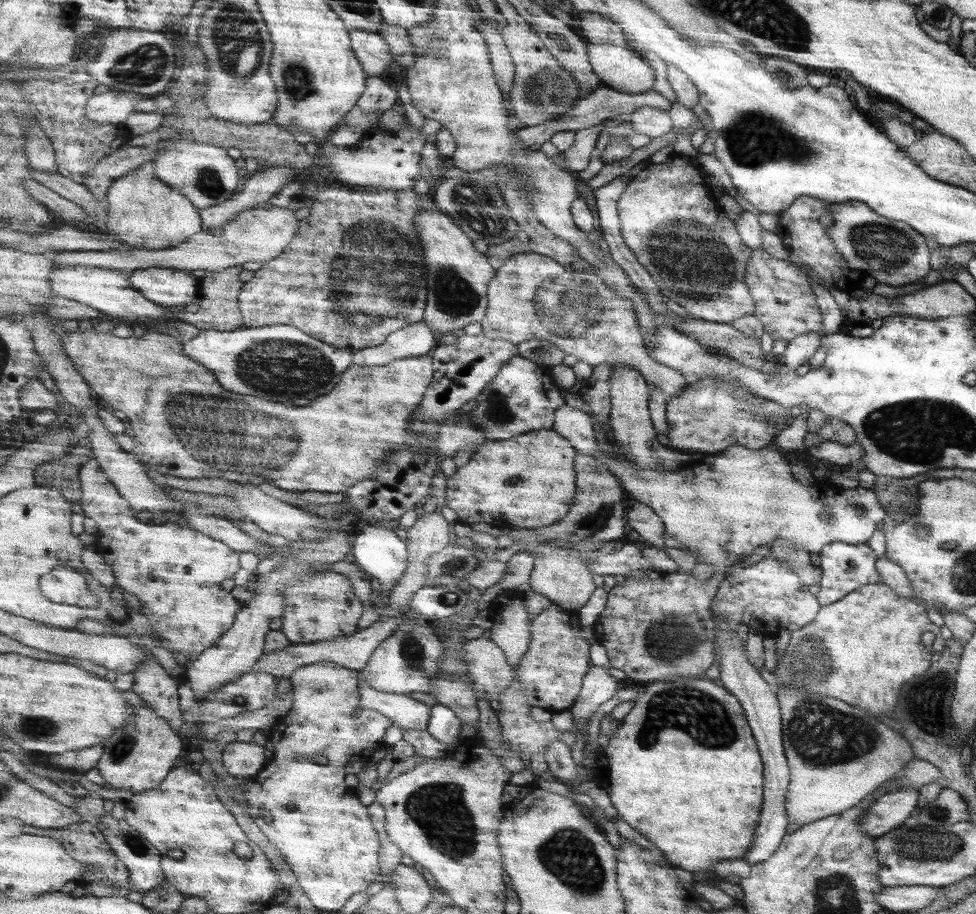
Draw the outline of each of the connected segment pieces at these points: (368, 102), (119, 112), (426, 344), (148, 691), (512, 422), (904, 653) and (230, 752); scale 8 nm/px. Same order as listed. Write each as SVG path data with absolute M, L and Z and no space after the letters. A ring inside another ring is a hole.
M371 76L367 80L367 92L361 96L361 102L357 108L361 108L365 114L385 114L393 106L399 104L399 90L397 86L389 86L383 78Z
M109 90L105 94L97 94L87 104L89 120L99 124L125 124L137 114L137 106L143 100L151 100L153 96L137 96L135 92L115 92Z
M425 322L409 324L407 328L391 334L385 344L353 354L355 362L353 366L363 366L363 368L387 366L403 358L425 356L429 354L429 350L437 346L439 346L439 336L429 326L425 326Z
M149 660L135 672L135 684L131 690L145 702L145 706L163 716L167 724L179 732L183 726L183 710L179 708L177 688L179 684L173 680L173 676L169 676L157 660Z
M515 356L501 368L499 376L475 398L477 408L471 410L469 418L473 420L473 428L481 430L481 434L485 434L489 442L503 442L529 432L553 430L555 412L565 406L561 390L563 388L557 386L551 368L539 366L525 356Z
M867 584L833 604L821 606L807 626L789 636L789 646L777 654L777 664L771 672L779 688L837 698L871 716L893 716L901 686L925 672L933 652L943 652L945 646L939 628L927 620L923 604L899 598L883 584ZM923 632L935 636L929 648L921 644Z
M233 742L223 748L223 766L235 780L257 778L267 764L265 746L257 746L253 742Z

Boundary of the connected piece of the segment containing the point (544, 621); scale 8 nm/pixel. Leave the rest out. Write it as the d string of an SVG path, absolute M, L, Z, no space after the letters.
M551 604L545 612L535 616L533 624L533 644L519 668L521 682L527 686L527 696L533 706L545 708L551 714L571 710L585 684L585 676L591 672L591 642L583 636L583 620L579 618L579 610L569 610L557 604Z

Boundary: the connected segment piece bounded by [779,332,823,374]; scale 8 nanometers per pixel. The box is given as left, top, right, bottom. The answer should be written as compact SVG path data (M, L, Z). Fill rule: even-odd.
M807 332L807 334L801 334L801 336L789 340L779 362L793 374L795 368L809 362L809 358L821 346L821 338L823 338L823 334L819 334L819 332Z

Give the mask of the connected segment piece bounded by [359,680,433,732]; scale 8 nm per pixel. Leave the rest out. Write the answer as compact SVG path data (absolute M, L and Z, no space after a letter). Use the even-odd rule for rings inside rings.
M359 682L361 692L361 706L363 710L377 710L399 724L401 730L429 730L431 720L431 706L413 700L405 694L387 694L375 690L369 682Z

